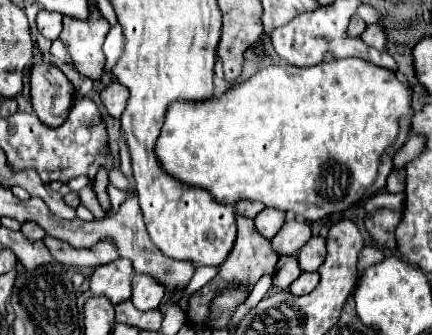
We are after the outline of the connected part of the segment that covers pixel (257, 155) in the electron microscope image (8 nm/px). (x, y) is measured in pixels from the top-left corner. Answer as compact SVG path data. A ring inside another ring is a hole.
M348 57L348 59L332 59L328 63L318 63L306 69L300 67L292 67L292 65L268 65L264 69L260 69L256 75L252 75L250 79L246 79L244 83L240 83L238 87L232 87L230 91L220 95L218 99L208 99L208 101L200 101L200 103L172 103L168 113L166 113L166 121L162 127L162 133L156 141L156 155L162 163L162 167L176 179L208 189L216 201L226 203L226 205L234 205L242 199L250 199L250 201L260 201L266 207L274 207L280 211L294 211L298 215L304 215L308 221L318 221L322 217L328 215L326 205L334 205L336 211L344 211L352 205L356 205L358 201L364 199L366 191L374 185L376 175L378 175L378 165L380 165L380 157L382 153L396 141L398 131L400 131L400 115L408 115L412 107L412 89L406 83L400 83L394 71L388 71L384 67L376 67L364 59L356 59L356 57Z

